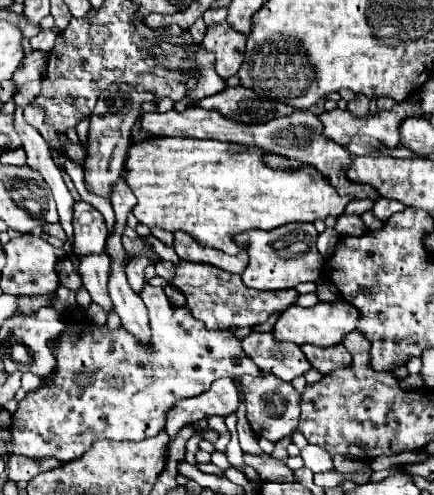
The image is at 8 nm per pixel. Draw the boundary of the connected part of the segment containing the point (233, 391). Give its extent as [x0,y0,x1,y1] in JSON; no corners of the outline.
[165,378,239,444]

